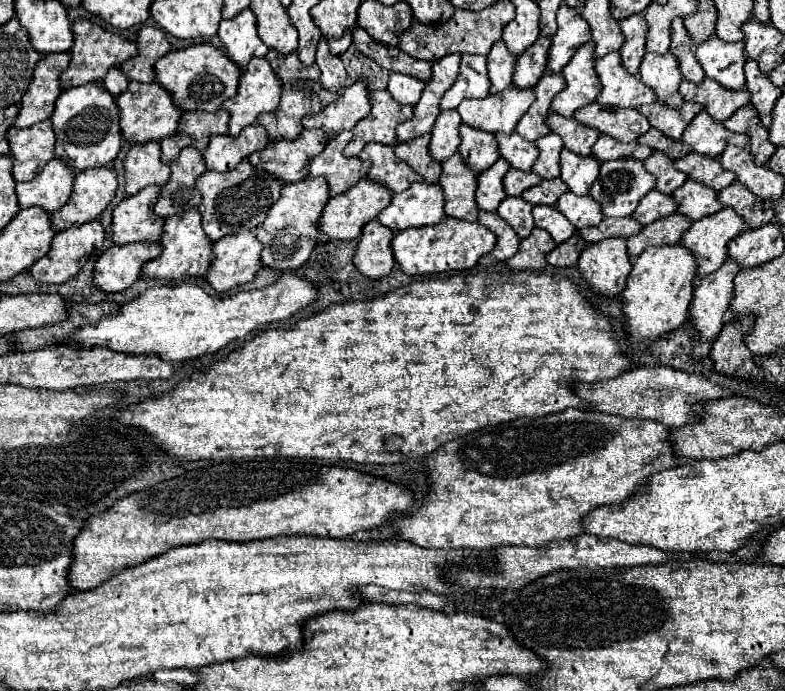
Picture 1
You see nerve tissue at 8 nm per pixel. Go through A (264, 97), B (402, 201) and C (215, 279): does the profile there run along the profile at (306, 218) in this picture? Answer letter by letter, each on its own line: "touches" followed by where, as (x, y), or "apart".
A: apart
B: apart
C: touches (262, 248)

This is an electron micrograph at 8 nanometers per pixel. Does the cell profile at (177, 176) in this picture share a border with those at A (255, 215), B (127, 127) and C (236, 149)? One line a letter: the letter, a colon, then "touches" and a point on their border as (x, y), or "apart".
A: touches (197, 188)
B: apart
C: touches (203, 162)

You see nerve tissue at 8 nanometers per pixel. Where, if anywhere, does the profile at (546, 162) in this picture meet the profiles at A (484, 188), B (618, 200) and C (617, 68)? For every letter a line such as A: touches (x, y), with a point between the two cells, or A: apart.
A: apart
B: apart
C: apart

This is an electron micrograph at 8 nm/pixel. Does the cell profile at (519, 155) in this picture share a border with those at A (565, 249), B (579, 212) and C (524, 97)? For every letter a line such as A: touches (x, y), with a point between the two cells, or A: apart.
A: apart
B: apart
C: touches (504, 132)

